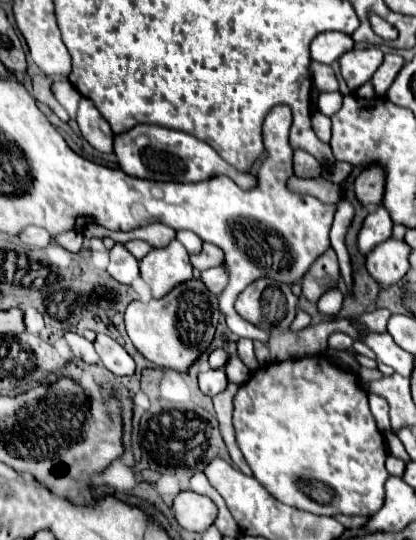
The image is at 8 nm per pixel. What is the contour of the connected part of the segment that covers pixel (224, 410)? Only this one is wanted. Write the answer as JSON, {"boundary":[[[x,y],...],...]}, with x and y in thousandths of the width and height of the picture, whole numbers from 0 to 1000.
{"boundary":[[[550,707],[550,715],[512,733],[512,748],[517,748],[517,763],[522,763],[522,778],[526,778],[526,789],[531,789],[531,804],[536,804],[536,815],[550,830],[550,841],[555,841],[555,852],[565,856],[565,863],[584,874],[584,878],[603,878],[603,867],[594,863],[570,819],[565,819],[565,804],[560,804],[560,789],[555,789],[555,763],[560,763],[560,733],[570,726],[570,711],[565,707]]]}

